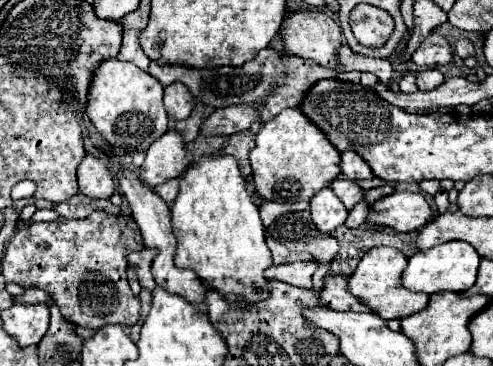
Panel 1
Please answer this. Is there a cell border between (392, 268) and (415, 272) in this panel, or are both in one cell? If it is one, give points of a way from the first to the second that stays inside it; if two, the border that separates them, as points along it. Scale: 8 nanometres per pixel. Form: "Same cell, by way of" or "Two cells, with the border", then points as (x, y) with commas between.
Two cells, with the border (408, 258), (407, 267), (402, 273), (402, 285), (410, 291), (427, 293), (430, 296)

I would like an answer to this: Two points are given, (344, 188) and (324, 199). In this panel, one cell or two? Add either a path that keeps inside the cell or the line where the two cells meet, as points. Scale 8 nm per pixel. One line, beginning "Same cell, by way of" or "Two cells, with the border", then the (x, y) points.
Two cells, with the border (330, 187), (332, 188), (332, 191), (334, 191), (334, 193), (336, 194), (336, 197), (338, 197), (338, 199), (342, 201), (343, 206), (349, 211)

